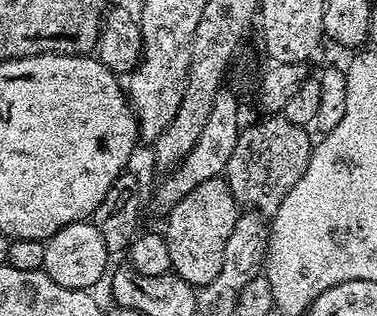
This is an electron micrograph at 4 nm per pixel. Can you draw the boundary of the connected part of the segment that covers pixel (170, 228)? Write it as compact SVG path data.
M225 178L196 185L196 189L192 189L192 193L188 193L188 197L181 199L165 216L164 234L168 254L172 256L173 274L191 283L195 289L216 281L216 273L220 273L220 265L224 265L224 245L228 245L228 236L239 214L240 205Z

